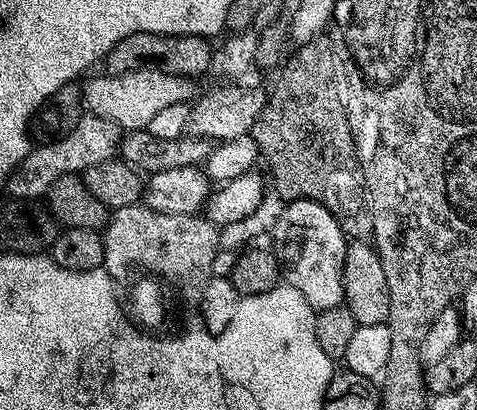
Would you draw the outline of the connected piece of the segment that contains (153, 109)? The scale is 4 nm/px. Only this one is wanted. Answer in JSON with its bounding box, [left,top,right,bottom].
[83,66,195,130]

